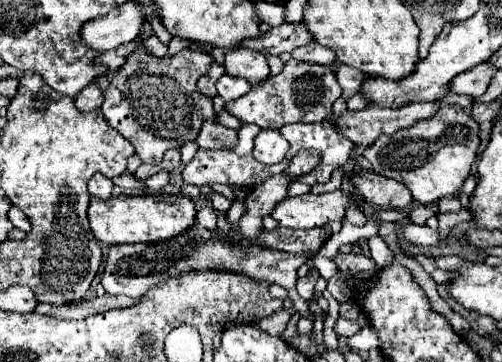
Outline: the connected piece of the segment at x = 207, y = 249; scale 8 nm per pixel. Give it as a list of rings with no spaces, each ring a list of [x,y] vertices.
[[[195,223],[179,237],[165,239],[159,243],[137,243],[137,245],[111,245],[105,261],[105,271],[101,275],[101,285],[109,295],[127,295],[127,297],[143,297],[145,291],[163,283],[163,279],[173,279],[181,275],[181,271],[235,271],[243,273],[255,281],[277,283],[287,289],[287,297],[293,301],[293,309],[311,319],[311,311],[307,301],[297,293],[297,269],[309,261],[309,255],[291,255],[285,251],[271,251],[269,247],[249,245],[229,245],[213,235],[213,231]]]

